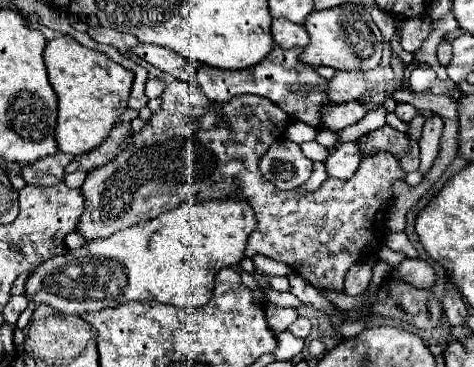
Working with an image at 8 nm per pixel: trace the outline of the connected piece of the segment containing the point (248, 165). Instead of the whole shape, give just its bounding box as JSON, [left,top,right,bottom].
[75,81,405,293]

